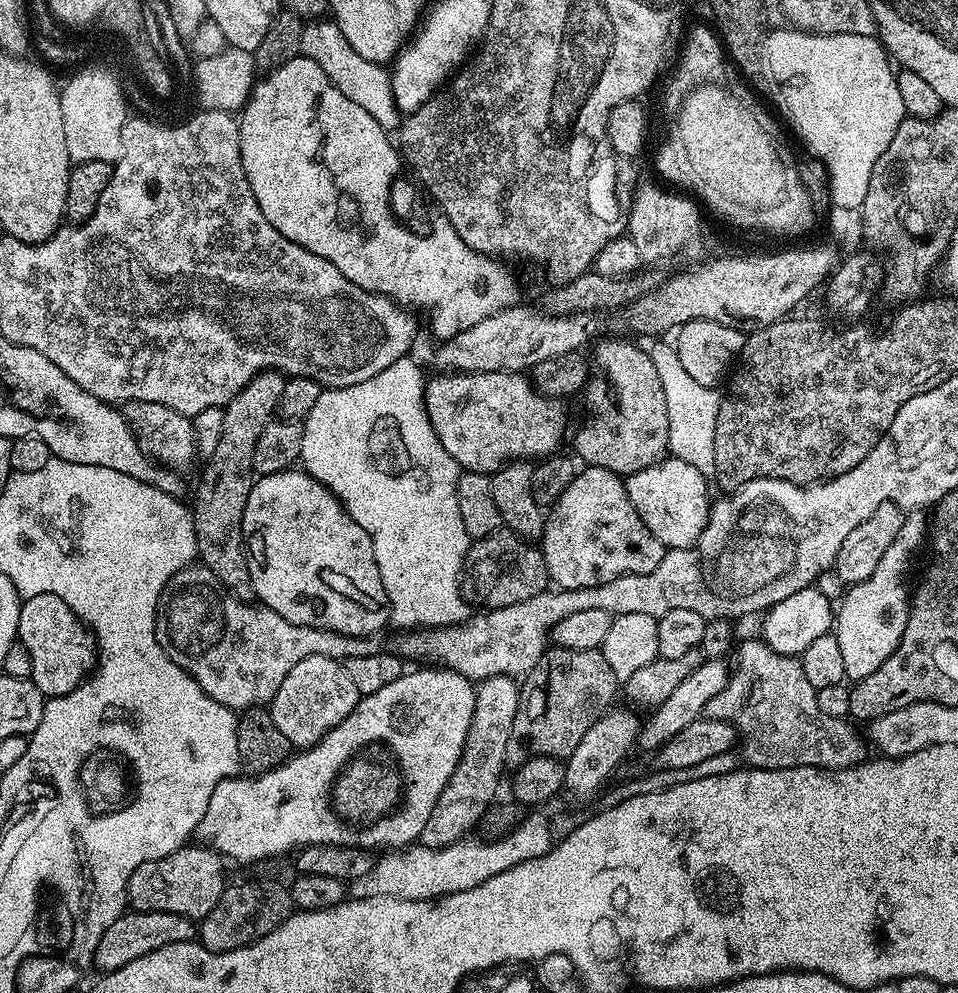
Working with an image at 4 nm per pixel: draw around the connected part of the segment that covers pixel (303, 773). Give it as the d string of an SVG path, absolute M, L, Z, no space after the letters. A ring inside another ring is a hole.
M424 666L417 672L405 671L390 686L382 686L369 696L361 696L358 706L347 718L338 726L334 726L330 731L315 744L313 748L305 748L289 756L284 764L277 768L264 772L260 776L249 778L244 774L237 774L231 780L218 782L214 794L210 798L210 806L206 814L202 814L202 822L196 827L196 836L199 837L207 847L219 852L221 856L229 861L237 860L240 864L256 864L259 860L268 860L271 856L280 856L283 852L295 853L312 845L336 845L347 850L366 850L362 848L380 848L379 850L404 849L409 845L417 843L426 826L430 822L430 814L458 762L462 758L462 750L466 746L466 734L472 725L472 715L474 714L474 702L476 701L476 690L473 681L467 680L462 674L451 672L449 668L443 666Z

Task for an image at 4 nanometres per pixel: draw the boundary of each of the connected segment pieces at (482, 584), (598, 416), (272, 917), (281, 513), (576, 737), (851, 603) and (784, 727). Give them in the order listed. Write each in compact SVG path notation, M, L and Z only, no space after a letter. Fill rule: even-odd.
M507 530L494 531L469 543L460 582L460 590L469 605L480 610L514 606L518 602L526 602L526 598L534 598L534 594L545 591L549 584L546 558L535 543Z
M602 340L595 345L596 353L590 356L591 363L600 364L600 369L597 372L595 369L594 375L582 389L582 397L588 403L588 417L576 432L574 452L585 465L605 468L621 478L627 478L638 470L646 470L660 463L669 455L670 414L666 414L666 394L662 394L662 381L658 378L651 355L628 340Z
M244 880L241 884L229 883L218 906L210 910L198 924L199 943L208 947L211 952L225 952L235 948L244 948L256 940L261 940L270 930L291 916L294 911L292 893L276 880Z
M289 470L259 477L252 485L250 498L246 498L246 510L242 514L242 530L244 531L244 547L248 553L248 573L252 579L255 599L263 607L274 610L274 614L282 614L282 618L286 618L286 622L290 622L294 626L321 628L347 636L367 637L377 635L381 631L379 628L384 623L386 625L389 623L388 595L386 594L386 586L382 586L382 574L378 574L378 562L374 558L374 546L370 542L370 534L366 534L366 530L362 530L362 526L358 526L358 522L354 522L354 518L350 518L343 502L322 482L315 480L309 472Z
M549 647L547 651L545 651L544 657L523 677L518 714L514 714L514 730L510 730L510 742L506 742L505 765L517 766L530 758L538 758L539 756L555 756L557 758L568 757L574 750L574 746L578 746L578 742L582 742L582 734L586 734L586 730L590 730L590 726L594 726L596 719L613 707L614 701L612 701L612 699L615 698L616 692L618 696L618 681L616 675L614 674L614 670L610 670L610 662L606 662L606 658L600 648L570 650L569 648Z
M912 510L905 515L902 522L902 530L898 530L898 538L890 542L886 554L882 554L882 562L878 562L874 574L862 582L851 585L844 596L844 601L838 604L834 612L834 635L838 638L838 647L842 649L842 663L846 665L846 677L849 681L855 682L874 674L890 654L902 642L902 634L906 630L906 618L908 617L908 605L910 603L910 588L904 585L904 575L908 572L908 567L912 564L912 555L920 548L920 543L925 543L926 533L929 531L930 524L926 519L925 513L920 510Z
M760 638L746 641L740 649L735 649L735 654L736 668L734 664L728 685L706 702L704 716L734 725L742 737L742 748L744 744L745 765L754 768L794 768L798 764L811 768L854 768L869 755L869 745L862 736L860 741L859 734L851 728L853 725L847 719L830 718L830 714L822 714L822 710L818 710L816 688L806 682L806 670L802 670L797 657L783 656L770 650L770 646L766 646Z

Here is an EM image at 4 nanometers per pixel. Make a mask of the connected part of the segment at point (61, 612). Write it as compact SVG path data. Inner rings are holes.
M34 594L21 603L16 635L18 643L30 650L30 678L46 698L73 692L98 663L96 637L88 625L72 613L70 606L54 594Z

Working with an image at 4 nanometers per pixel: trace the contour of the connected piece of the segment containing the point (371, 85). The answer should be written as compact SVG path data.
M321 18L305 23L300 50L306 58L318 62L318 66L322 66L322 71L326 73L326 78L330 78L330 82L334 82L334 86L338 86L338 90L342 90L342 94L350 98L350 102L362 106L362 110L366 110L366 114L370 114L370 118L374 118L378 126L382 126L385 130L399 129L402 113L392 93L392 77L389 69L385 65L362 58L362 54L358 54L358 50L354 50L354 46L346 42L346 34L338 30L335 22Z

